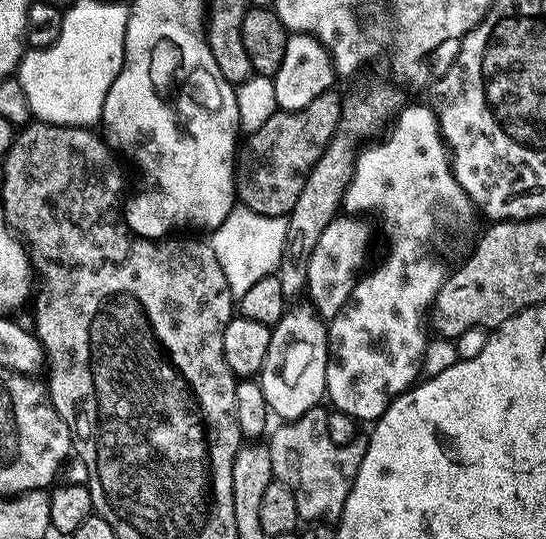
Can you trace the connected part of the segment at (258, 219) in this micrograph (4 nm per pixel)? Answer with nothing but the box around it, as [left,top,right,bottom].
[211,206,287,298]

